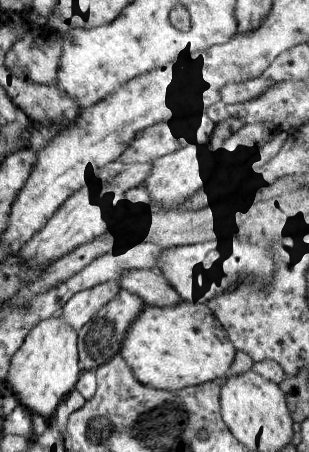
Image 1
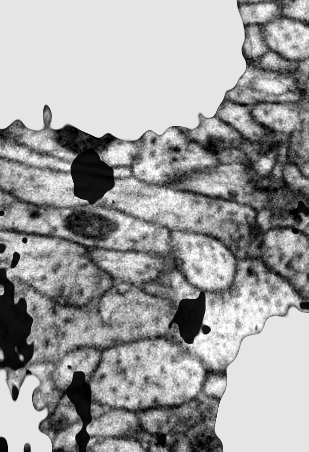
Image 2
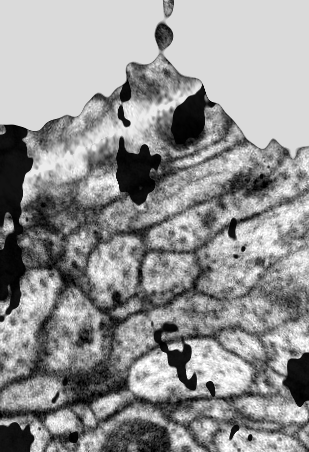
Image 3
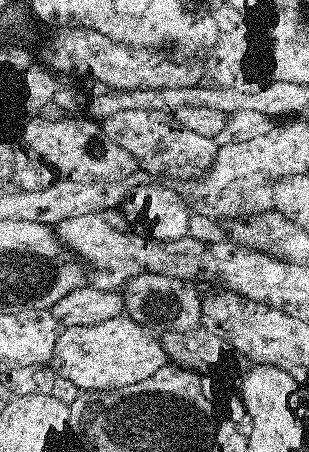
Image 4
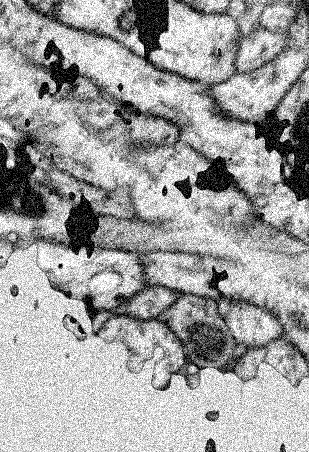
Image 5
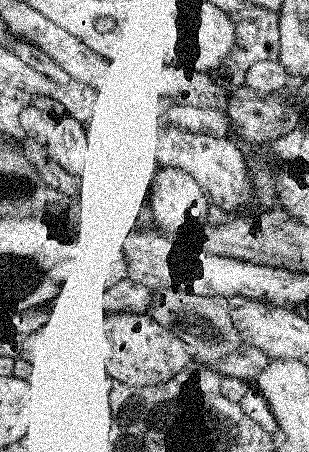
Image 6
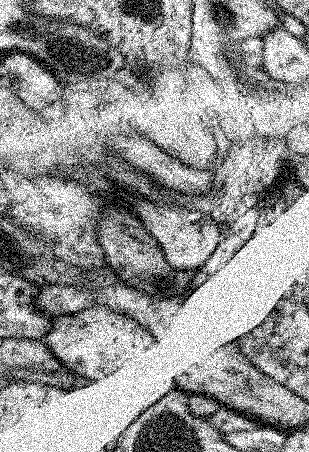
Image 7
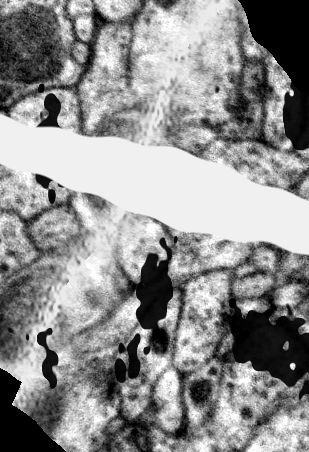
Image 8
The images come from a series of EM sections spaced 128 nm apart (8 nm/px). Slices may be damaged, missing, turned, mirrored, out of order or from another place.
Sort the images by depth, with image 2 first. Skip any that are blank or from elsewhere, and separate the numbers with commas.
2, 3, 7, 8, 4, 6, 5, 1

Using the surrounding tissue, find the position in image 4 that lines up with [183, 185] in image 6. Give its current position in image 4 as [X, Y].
[155, 181]

